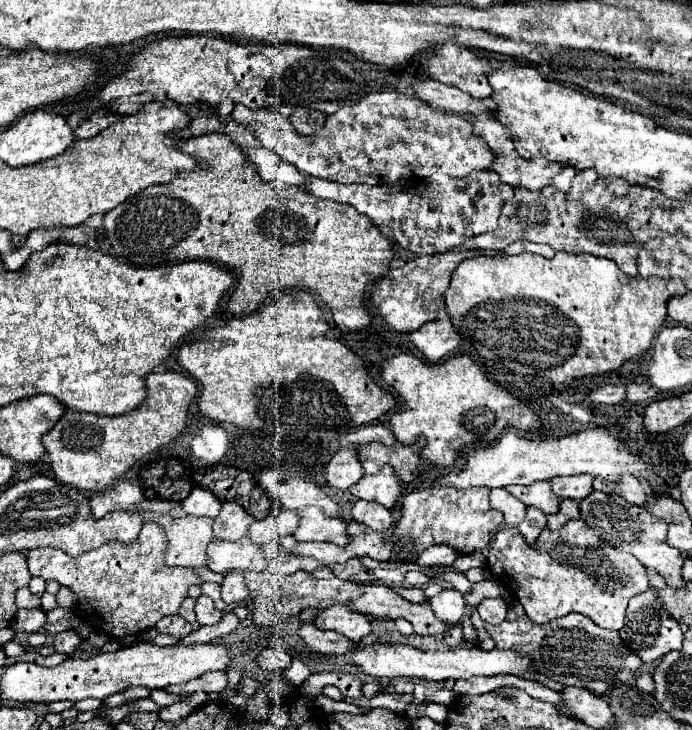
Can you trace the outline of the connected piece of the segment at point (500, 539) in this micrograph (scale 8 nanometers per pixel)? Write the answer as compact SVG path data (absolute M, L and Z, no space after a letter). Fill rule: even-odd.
M572 519L558 531L544 529L534 545L528 545L516 527L498 531L490 543L488 569L496 575L498 581L502 581L504 587L514 593L514 599L524 607L526 615L534 623L548 623L568 613L582 613L598 627L618 631L624 625L624 611L628 599L648 589L646 567L636 561L634 555L604 543L604 539L600 539L588 527L588 523L584 523L584 519Z

